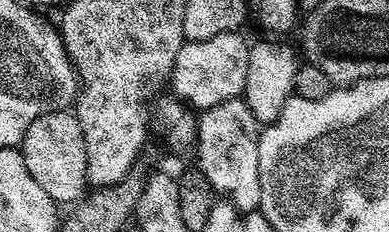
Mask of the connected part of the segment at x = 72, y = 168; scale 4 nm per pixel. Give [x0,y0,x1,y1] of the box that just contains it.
[21,111,88,206]

